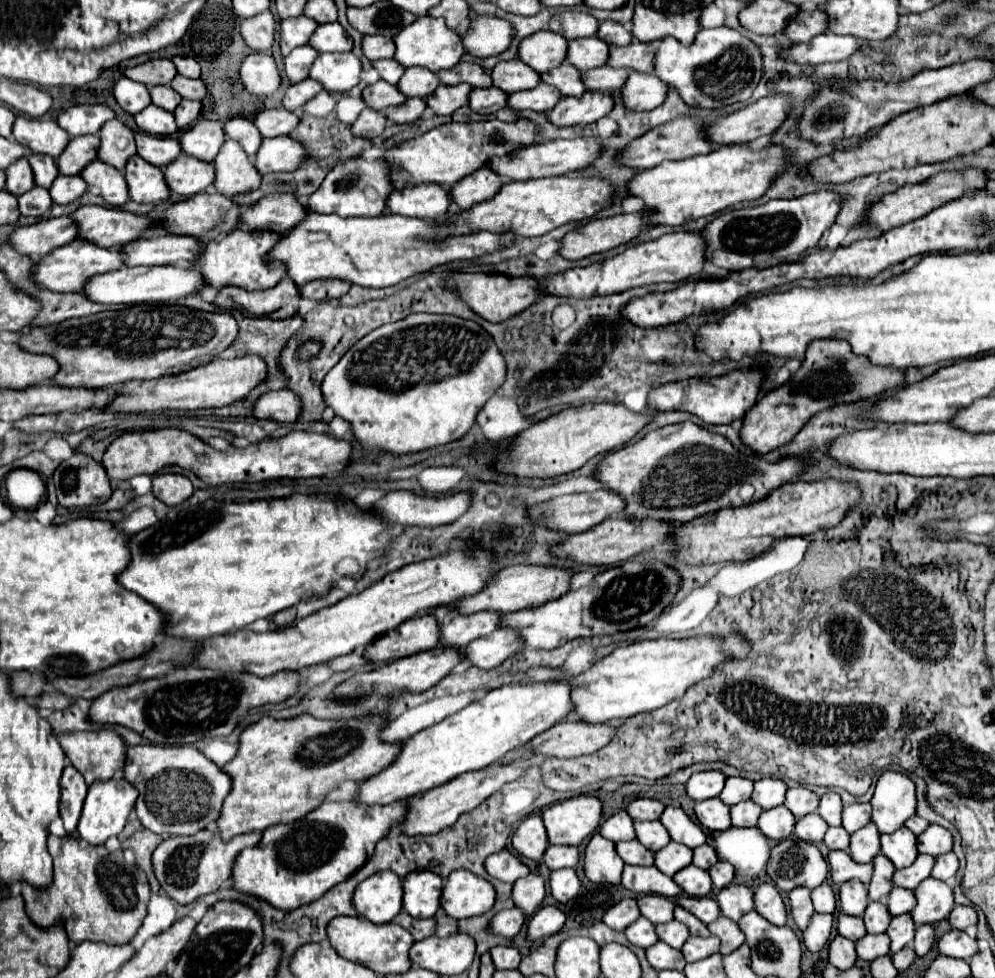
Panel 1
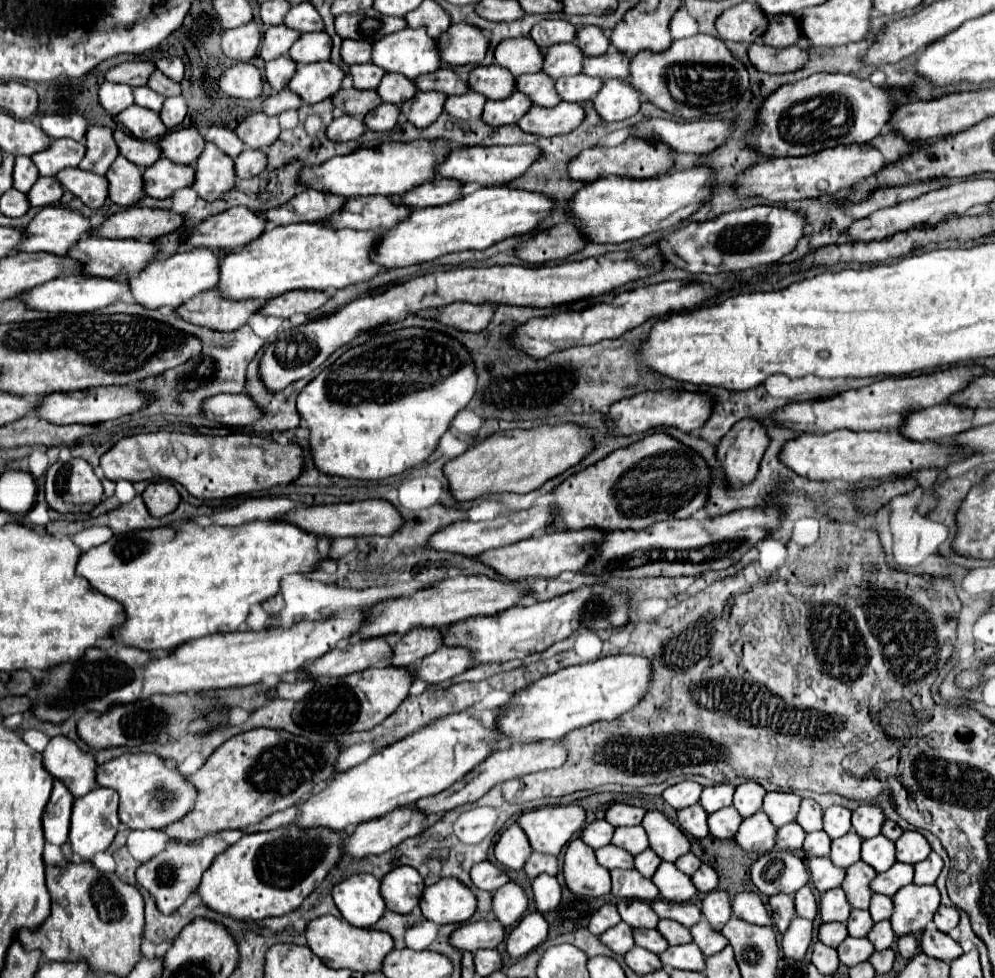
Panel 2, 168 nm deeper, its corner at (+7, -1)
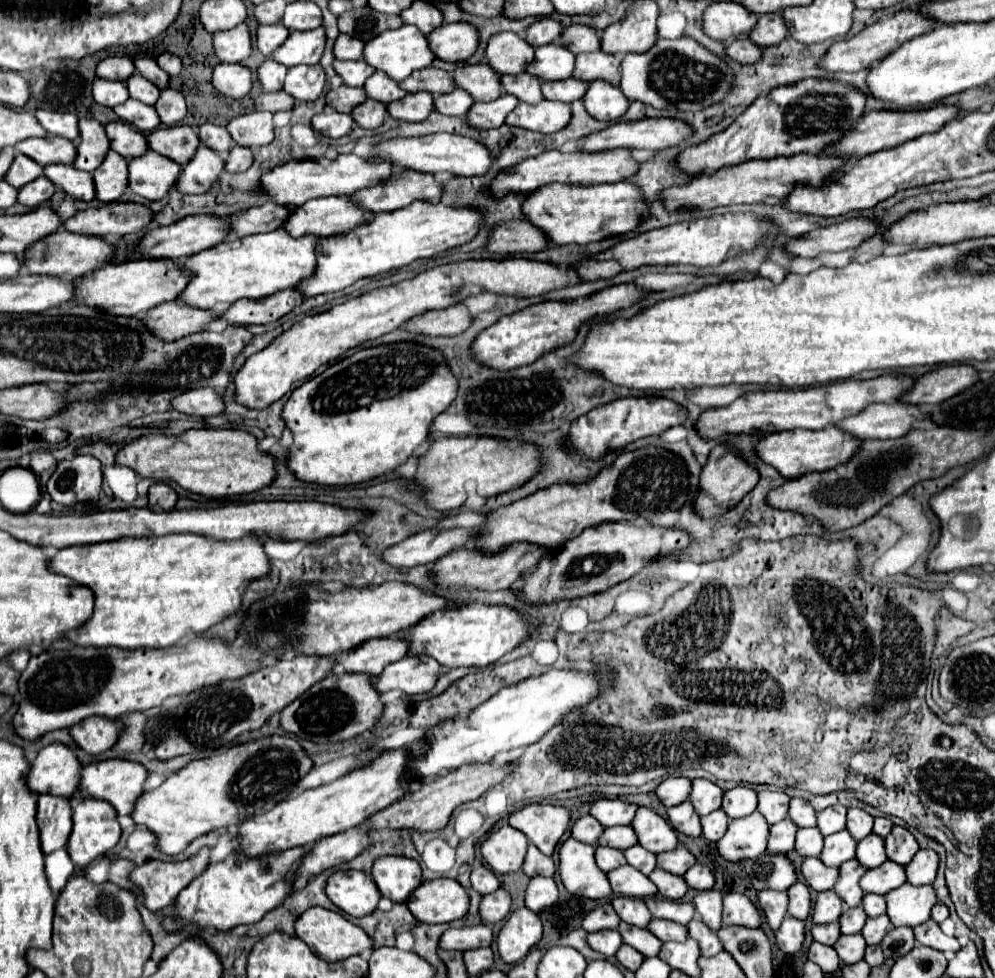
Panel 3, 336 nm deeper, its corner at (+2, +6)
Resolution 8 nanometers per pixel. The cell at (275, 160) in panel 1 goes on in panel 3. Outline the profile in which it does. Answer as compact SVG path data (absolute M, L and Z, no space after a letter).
M234 146L224 162L226 172L246 172L252 166L252 152L242 146Z

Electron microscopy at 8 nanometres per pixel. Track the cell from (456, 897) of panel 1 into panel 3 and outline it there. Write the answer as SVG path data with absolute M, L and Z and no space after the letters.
M436 878L422 882L410 894L406 906L418 922L444 924L468 912L468 894L456 880Z

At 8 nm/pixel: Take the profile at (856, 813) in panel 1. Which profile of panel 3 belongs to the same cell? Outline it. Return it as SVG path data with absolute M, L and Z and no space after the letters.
M836 804L836 806L830 806L822 812L816 814L818 816L818 830L822 832L822 836L830 836L834 832L840 832L846 828L846 808Z

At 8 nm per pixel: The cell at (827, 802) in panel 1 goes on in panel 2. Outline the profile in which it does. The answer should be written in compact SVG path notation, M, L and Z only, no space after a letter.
M803 799L801 809L799 809L799 815L797 815L797 823L799 823L807 833L811 833L811 831L823 829L821 819L823 819L823 809L821 809L821 805L819 805L817 801L813 801L813 799Z

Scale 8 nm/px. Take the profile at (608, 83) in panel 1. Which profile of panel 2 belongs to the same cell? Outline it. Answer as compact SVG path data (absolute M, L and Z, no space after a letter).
M575 75L575 77L565 77L555 81L555 89L561 95L563 101L593 101L597 97L597 91L601 87L603 79L593 79L589 75Z

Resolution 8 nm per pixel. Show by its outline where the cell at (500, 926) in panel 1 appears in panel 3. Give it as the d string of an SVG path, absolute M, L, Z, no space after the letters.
M486 924L464 926L464 928L448 928L440 938L442 950L476 950L492 944L492 928Z

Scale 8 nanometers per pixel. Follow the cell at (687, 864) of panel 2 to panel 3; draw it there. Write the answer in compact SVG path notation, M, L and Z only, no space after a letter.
M678 846L670 852L656 854L656 866L670 872L670 874L674 874L674 876L682 876L694 864L696 864L696 858L682 846Z

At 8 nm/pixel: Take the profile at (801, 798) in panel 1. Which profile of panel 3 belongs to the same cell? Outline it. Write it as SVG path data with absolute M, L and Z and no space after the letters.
M764 790L758 794L758 812L768 824L776 824L788 816L788 802L790 796L782 790Z

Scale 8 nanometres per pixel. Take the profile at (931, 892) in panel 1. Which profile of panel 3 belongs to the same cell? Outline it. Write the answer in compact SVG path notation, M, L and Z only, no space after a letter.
M902 884L890 890L886 896L886 914L892 926L918 926L930 918L930 910L936 902L932 886Z

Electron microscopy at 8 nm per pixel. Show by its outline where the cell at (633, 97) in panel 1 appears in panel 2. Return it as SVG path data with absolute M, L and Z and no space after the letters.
M609 79L595 97L595 109L605 121L623 121L633 117L641 107L641 93L629 83Z

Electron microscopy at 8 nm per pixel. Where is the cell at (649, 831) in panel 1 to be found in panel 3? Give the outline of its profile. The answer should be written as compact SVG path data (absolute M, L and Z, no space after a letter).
M614 826L614 828L606 828L602 832L596 846L608 846L608 848L626 850L626 848L630 848L634 844L636 844L636 836L634 836L634 830L630 826Z

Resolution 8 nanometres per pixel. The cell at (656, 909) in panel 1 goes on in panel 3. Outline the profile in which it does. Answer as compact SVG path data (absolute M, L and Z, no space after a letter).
M616 896L612 900L612 908L616 910L616 914L620 916L622 922L638 926L638 928L646 928L648 922L652 920L650 910L646 908L646 904L640 898L626 898L626 896Z

